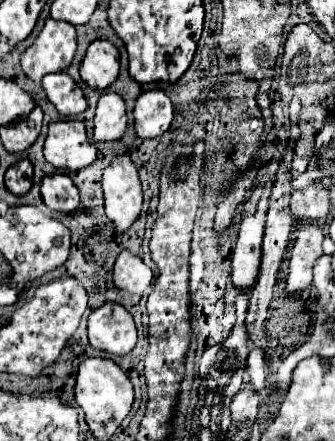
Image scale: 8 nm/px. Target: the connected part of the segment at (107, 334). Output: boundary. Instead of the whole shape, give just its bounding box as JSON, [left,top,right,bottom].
[88,302,136,356]

